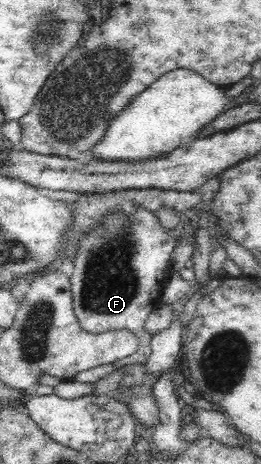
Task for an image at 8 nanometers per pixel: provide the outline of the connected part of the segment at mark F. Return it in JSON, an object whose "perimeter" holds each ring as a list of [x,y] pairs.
{"perimeter":[[[143,208],[109,212],[99,228],[81,238],[79,254],[75,258],[75,272],[70,276],[73,314],[79,327],[93,335],[125,329],[133,333],[138,340],[137,350],[131,356],[125,356],[111,363],[114,369],[119,370],[132,363],[146,363],[150,357],[152,336],[143,331],[143,322],[161,303],[163,284],[173,272],[170,267],[172,252],[179,240],[178,230],[167,232],[160,226],[156,216]]]}

